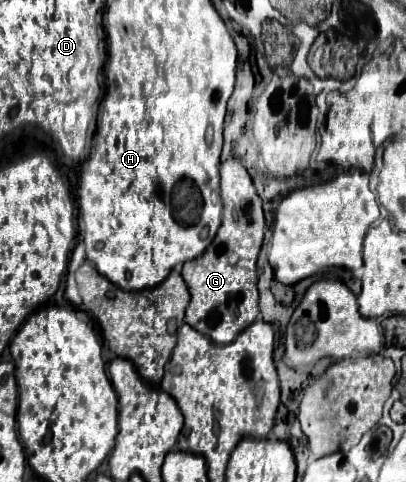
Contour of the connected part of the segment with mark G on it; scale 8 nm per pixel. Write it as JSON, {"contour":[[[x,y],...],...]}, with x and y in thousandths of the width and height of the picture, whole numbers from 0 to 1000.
{"contour":[[[586,328],[542,340],[547,361],[547,465],[527,502],[498,535],[448,552],[453,585],[468,602],[468,631],[458,639],[458,672],[512,697],[527,714],[567,714],[596,685],[606,685],[640,651],[631,598],[631,539],[650,498],[650,440],[645,415],[631,402],[611,353]]]}

